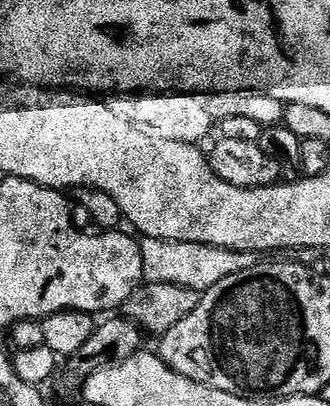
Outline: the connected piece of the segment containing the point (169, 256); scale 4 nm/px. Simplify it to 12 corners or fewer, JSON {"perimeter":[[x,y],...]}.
{"perimeter":[[139,240],[147,282],[201,293],[262,261],[259,251]]}

